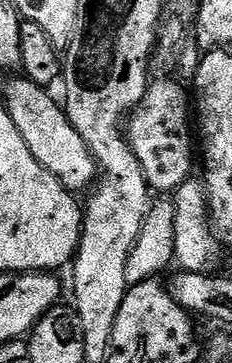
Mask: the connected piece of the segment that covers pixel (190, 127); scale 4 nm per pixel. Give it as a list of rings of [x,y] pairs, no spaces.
[[[153,78],[148,84],[142,101],[132,110],[126,120],[126,134],[130,149],[134,149],[134,157],[138,157],[138,165],[142,165],[142,173],[146,177],[149,188],[153,192],[169,191],[175,193],[184,182],[191,180],[192,166],[198,163],[198,143],[192,140],[194,135],[194,103],[190,91],[172,79]]]

